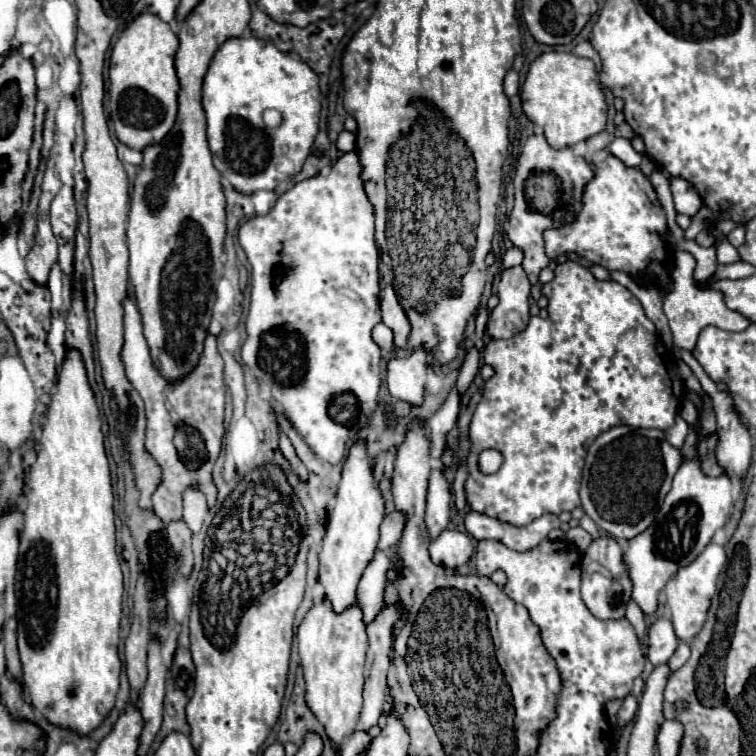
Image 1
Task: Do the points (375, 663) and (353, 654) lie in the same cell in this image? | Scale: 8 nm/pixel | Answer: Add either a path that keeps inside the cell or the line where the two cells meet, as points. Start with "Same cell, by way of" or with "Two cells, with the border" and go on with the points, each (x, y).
Two cells, with the border (355, 731), (355, 727), (358, 723), (359, 715), (361, 714), (363, 706), (363, 673), (366, 652), (368, 649), (368, 635), (366, 634), (366, 625)

